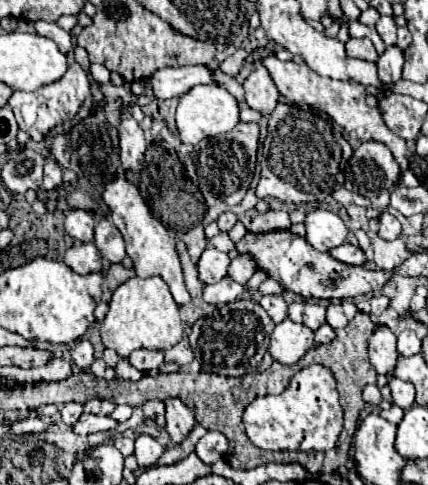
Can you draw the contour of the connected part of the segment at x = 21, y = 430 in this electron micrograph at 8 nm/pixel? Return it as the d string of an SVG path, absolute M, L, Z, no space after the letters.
M27 418L22 421L14 421L11 425L10 434L26 435L26 434L39 434L48 430L48 426L41 426L40 419Z

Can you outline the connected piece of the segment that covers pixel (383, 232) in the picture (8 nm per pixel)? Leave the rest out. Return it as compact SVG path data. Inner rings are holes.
M381 213L379 217L379 237L387 239L387 241L393 241L401 235L401 223L397 217L393 217L391 213Z

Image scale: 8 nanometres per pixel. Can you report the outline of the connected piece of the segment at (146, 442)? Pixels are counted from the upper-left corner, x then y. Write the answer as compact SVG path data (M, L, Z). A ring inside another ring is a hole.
M141 435L135 439L135 457L137 457L139 467L143 467L143 469L153 467L163 453L165 453L165 449L159 445L157 439L153 439L149 435Z

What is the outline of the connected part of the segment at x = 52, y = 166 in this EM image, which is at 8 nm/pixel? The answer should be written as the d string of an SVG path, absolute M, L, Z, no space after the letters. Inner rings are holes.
M47 161L43 171L43 189L55 189L61 185L61 167L57 161Z

